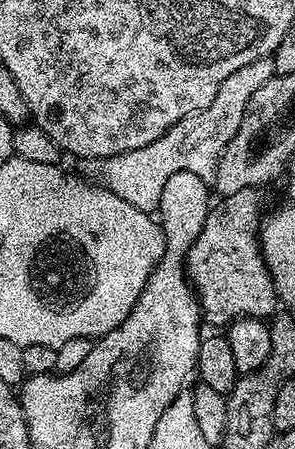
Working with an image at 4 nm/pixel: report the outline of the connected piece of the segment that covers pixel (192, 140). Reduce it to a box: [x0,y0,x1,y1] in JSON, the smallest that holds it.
[83,57,276,210]

